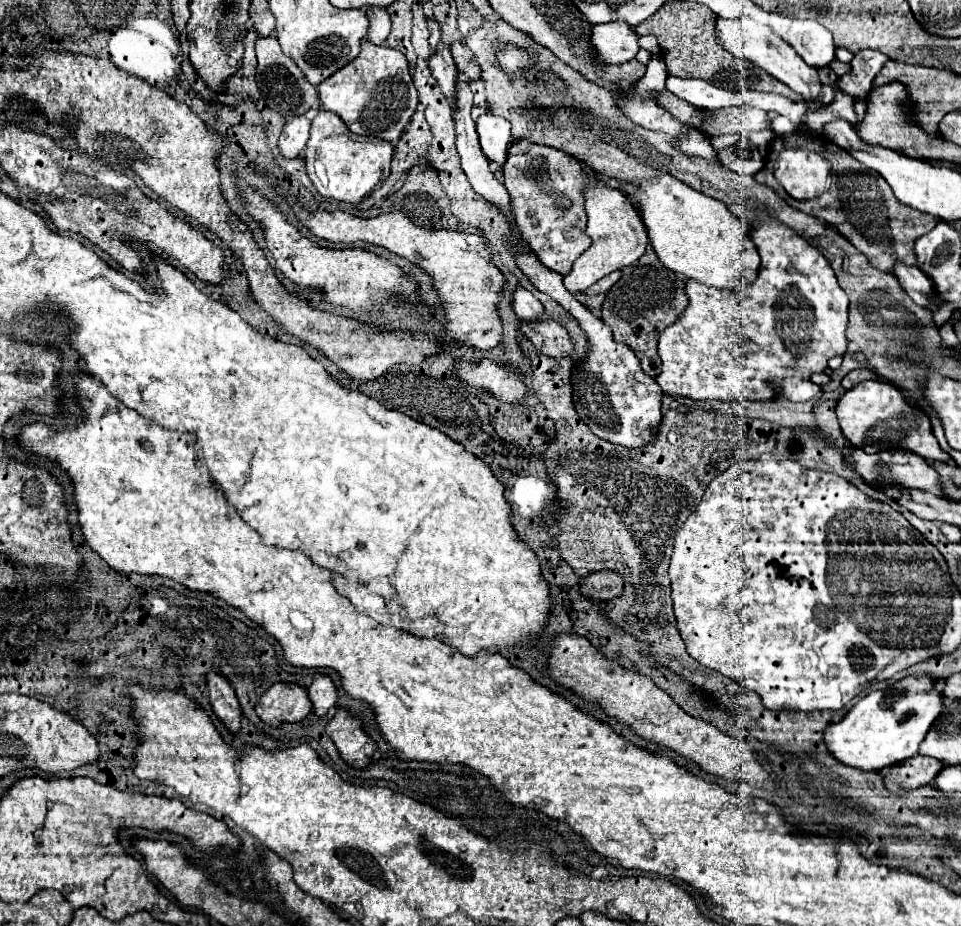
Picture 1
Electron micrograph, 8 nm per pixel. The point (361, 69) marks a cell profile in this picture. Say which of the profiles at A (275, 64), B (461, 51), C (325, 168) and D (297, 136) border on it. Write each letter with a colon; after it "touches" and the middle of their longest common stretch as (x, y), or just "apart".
A: touches (318, 96)
B: apart
C: touches (349, 129)
D: apart

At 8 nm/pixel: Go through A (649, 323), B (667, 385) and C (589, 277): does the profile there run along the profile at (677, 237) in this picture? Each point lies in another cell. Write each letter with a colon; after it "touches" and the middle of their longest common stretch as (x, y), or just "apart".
A: touches (672, 270)
B: touches (747, 283)
C: touches (640, 215)

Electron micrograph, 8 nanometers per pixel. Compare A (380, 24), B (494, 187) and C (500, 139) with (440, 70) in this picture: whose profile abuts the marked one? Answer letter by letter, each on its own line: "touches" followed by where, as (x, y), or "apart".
A: apart
B: touches (456, 88)
C: apart

